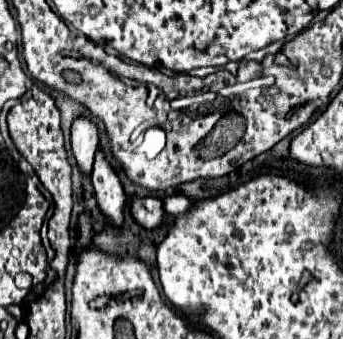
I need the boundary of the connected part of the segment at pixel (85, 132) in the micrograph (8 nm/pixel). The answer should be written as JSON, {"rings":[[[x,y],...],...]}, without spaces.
{"rings":[[[78,117],[72,123],[72,155],[78,163],[80,173],[86,175],[86,177],[92,171],[96,149],[98,149],[98,129],[96,129],[96,125],[86,117]]]}

